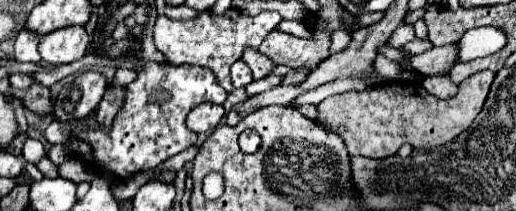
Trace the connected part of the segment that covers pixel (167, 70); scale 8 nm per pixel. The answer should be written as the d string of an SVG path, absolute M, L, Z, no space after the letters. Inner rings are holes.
M144 62L136 80L126 86L126 98L114 116L112 130L105 132L96 119L90 120L90 124L73 119L65 122L69 132L66 144L86 166L104 168L116 178L130 178L132 174L150 170L166 158L194 146L198 134L192 134L186 126L188 112L203 102L222 105L226 96L228 92L216 82L212 70L202 66Z

